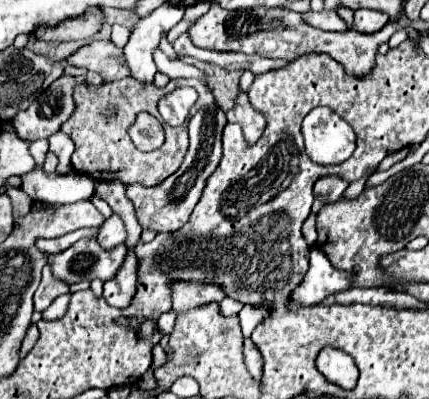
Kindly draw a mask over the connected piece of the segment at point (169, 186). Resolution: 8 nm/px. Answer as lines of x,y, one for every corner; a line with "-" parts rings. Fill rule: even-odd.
219,104
203,106
189,120
189,150
187,150
187,156
183,158
181,168
157,186
151,186
151,188
141,184
127,186
127,198
135,204
137,220
143,228
149,228
155,232
175,232
189,220
195,204
203,194
203,188
207,186
207,178
215,172
215,168
221,162
221,154
223,154
221,138
223,138
225,124
227,124
227,118

